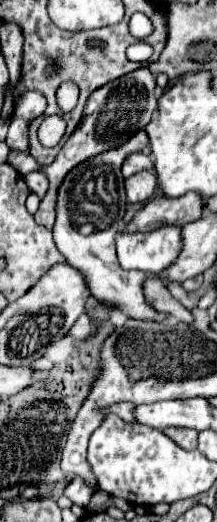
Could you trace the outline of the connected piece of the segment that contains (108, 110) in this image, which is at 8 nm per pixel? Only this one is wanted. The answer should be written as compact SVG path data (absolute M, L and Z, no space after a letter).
M141 67L137 71L131 71L129 75L123 75L119 79L113 79L111 83L105 83L103 87L95 89L91 93L91 97L87 99L85 111L83 111L83 119L77 125L77 129L73 131L73 135L67 139L67 143L63 145L63 149L59 151L59 155L55 157L55 161L47 167L41 167L41 171L47 175L49 179L49 191L43 197L39 211L35 213L35 221L47 229L53 227L55 223L55 213L53 213L53 195L57 195L57 187L61 185L61 179L81 161L119 147L119 143L125 143L125 139L129 139L133 133L137 133L139 129L143 129L149 119L151 113L157 109L157 97L155 97L155 77L151 75L151 71L147 67Z

